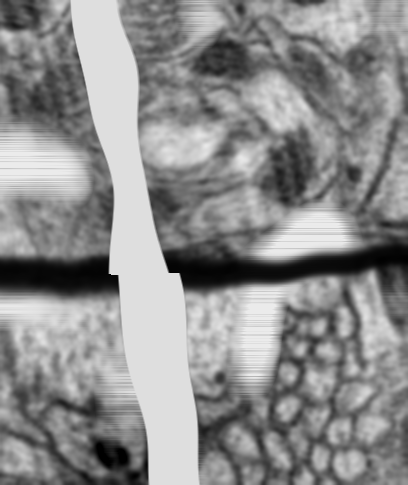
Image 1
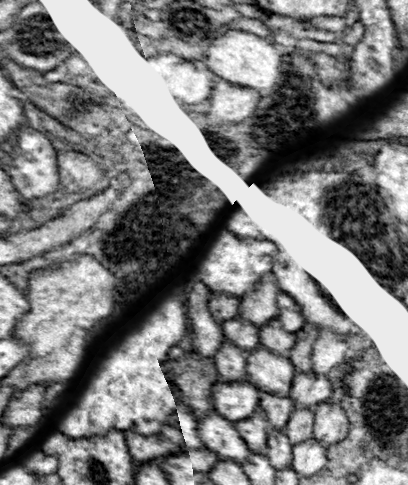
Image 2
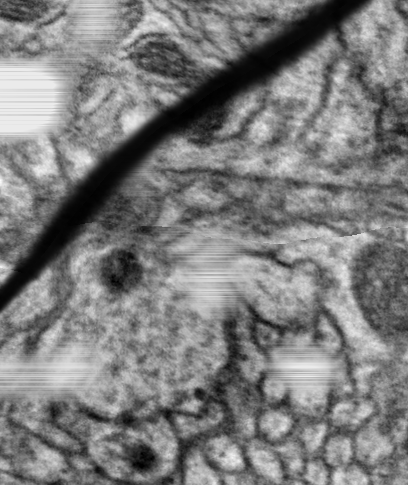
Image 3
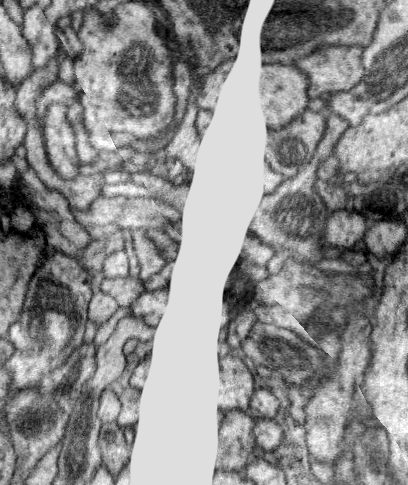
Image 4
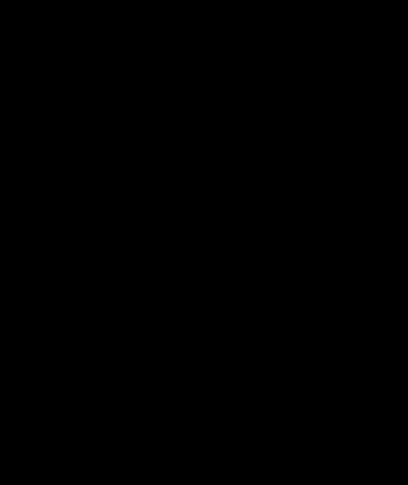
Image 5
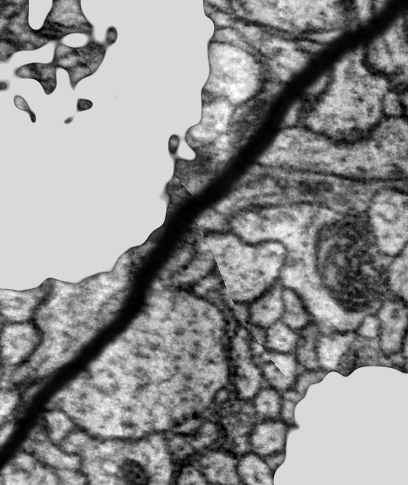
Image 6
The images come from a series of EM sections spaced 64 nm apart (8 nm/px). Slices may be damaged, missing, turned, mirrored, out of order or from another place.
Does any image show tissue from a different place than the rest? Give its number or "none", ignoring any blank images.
4

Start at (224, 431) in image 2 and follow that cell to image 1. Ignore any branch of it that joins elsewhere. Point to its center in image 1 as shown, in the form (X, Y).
(277, 454)

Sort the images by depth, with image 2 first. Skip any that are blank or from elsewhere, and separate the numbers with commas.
2, 6, 3, 1

